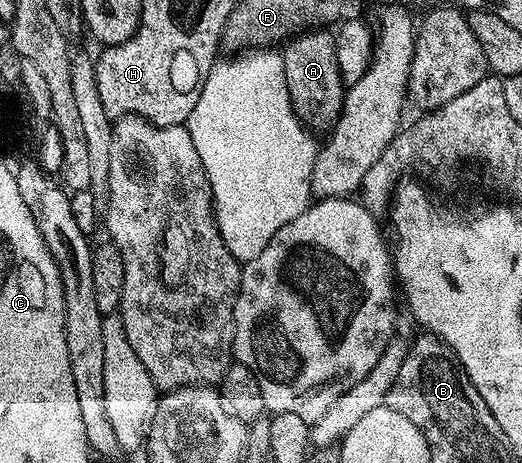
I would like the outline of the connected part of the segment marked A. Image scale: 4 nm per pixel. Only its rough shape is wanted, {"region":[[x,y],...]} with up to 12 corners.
{"region":[[320,27],[281,49],[293,111],[312,131],[343,110],[334,32]]}

